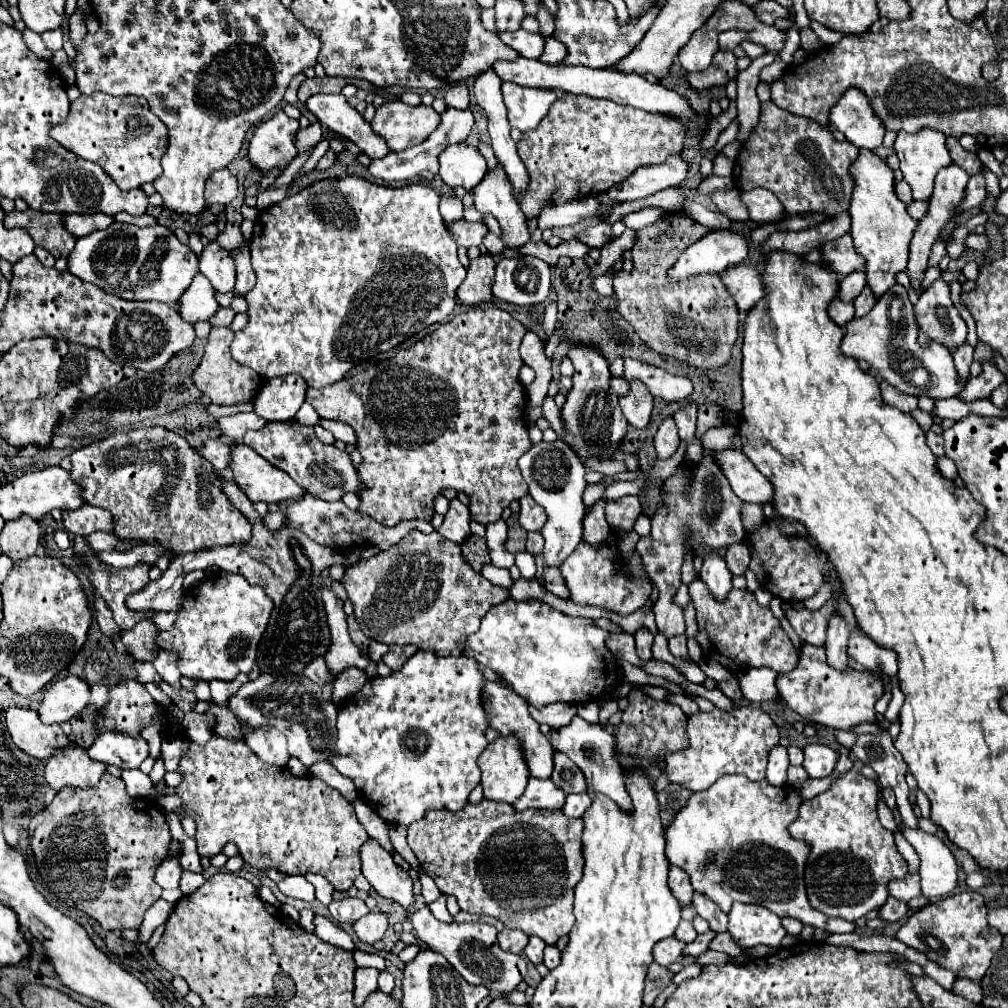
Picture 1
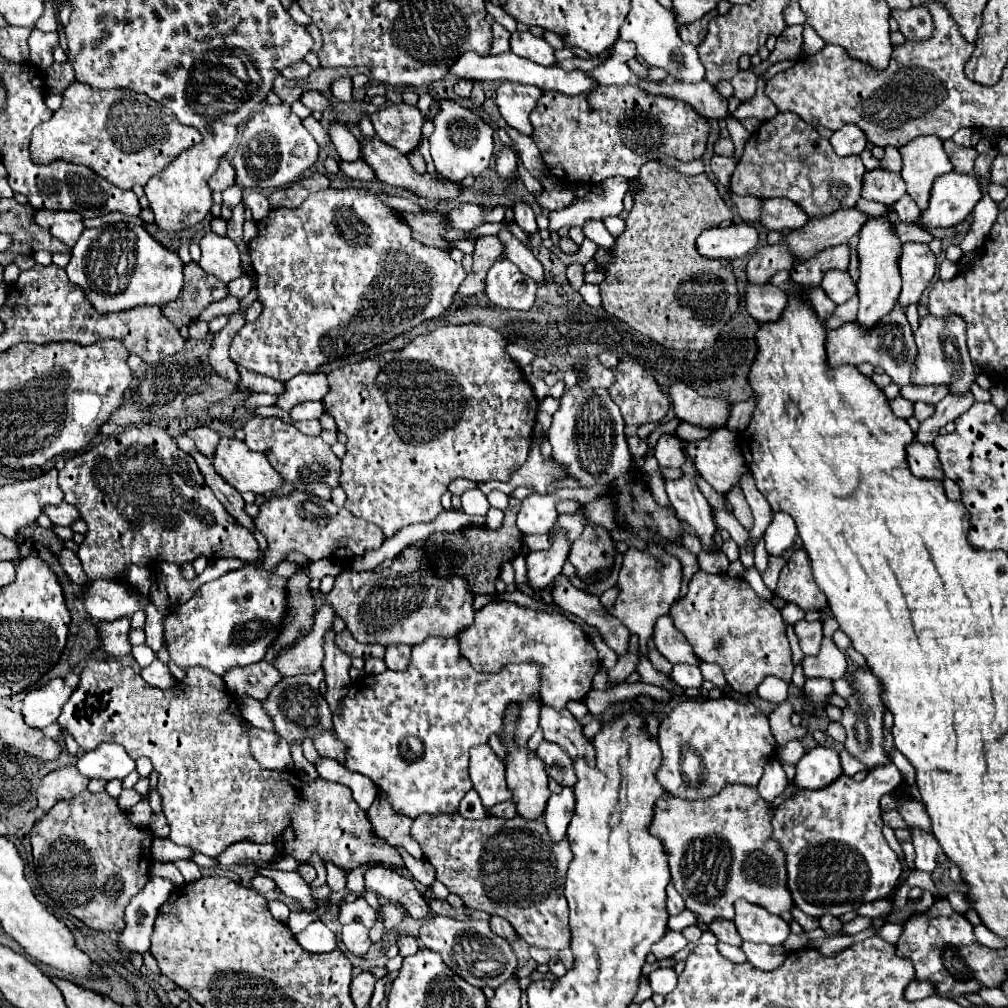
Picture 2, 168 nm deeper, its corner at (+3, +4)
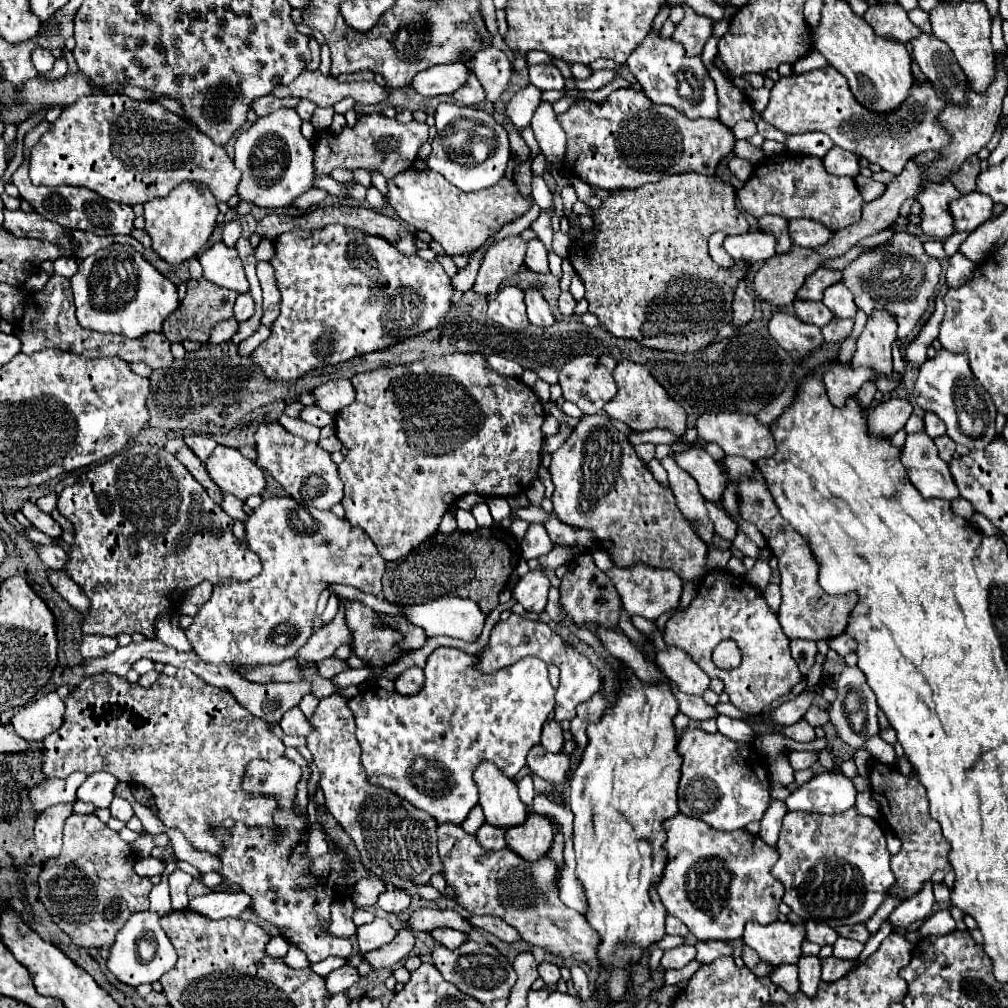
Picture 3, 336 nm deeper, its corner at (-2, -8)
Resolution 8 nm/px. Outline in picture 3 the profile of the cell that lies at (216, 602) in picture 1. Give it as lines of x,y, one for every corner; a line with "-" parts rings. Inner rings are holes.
292,496
264,500
244,520
246,544
262,560
262,572
248,582
214,586
212,598
198,610
186,636
206,664
262,666
288,660
312,636
316,600
332,584
348,584
366,594
382,594
384,560
374,542
332,512
300,506

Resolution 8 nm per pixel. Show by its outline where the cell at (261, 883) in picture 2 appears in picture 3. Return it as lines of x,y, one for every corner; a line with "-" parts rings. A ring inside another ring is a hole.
210,892
190,900
188,908
204,918
222,920
240,916
246,910
246,904
250,904
248,900
250,898
246,898
242,892

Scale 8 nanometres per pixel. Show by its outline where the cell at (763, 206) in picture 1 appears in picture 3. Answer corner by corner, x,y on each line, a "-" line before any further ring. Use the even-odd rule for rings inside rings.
790,220
790,236
796,246
802,248
820,248
830,242
832,230
816,220

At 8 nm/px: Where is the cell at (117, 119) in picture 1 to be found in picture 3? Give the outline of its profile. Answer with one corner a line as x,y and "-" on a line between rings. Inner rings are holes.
82,96
70,108
64,108
50,130
36,142
30,156
30,180
36,186
84,186
106,200
120,204
146,204
154,198
164,198
182,182
204,184
216,202
228,202
238,192
242,174
236,170
222,146
216,146
210,136
202,134
188,120
168,112
158,102
136,102
126,96

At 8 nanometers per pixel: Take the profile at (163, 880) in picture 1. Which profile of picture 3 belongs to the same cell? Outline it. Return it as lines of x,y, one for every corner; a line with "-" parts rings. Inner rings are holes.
138,912
134,916
130,916
130,920
118,932
116,942
112,944
110,956
106,960
106,966
116,976
116,980
120,980
120,982
136,988
140,984
152,984
152,982
160,980
160,976
164,972
168,972
170,968
174,968
174,964
176,964
176,950
170,944
168,936
162,932
158,920
160,920
160,916
154,914
154,912
-
142,942
148,942
152,946
154,954
152,954
150,960
144,960
142,954
140,954
140,944

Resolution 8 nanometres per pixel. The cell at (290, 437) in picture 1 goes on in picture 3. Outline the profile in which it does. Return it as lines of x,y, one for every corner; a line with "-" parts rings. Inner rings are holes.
262,422
256,432
256,464
272,474
272,478
306,508
330,510
342,500
342,482
338,478
336,464
330,454
316,442
306,442
300,436
290,434
280,422

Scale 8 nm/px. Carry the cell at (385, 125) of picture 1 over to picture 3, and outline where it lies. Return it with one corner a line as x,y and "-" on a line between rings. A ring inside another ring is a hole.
372,112
358,116
354,128
346,126
342,132
332,132
330,128
324,128
316,132
314,138
314,168
318,176
330,176
334,168
364,168
368,172
380,172
390,180
396,174
412,168
418,148
428,140
428,124
416,120
402,124
396,118
386,118
380,112

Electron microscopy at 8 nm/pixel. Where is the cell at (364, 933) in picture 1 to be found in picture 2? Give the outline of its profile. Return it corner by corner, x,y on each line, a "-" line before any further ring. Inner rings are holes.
357,922
343,926
343,942
349,952
363,956
371,948
369,928
363,928
363,924
357,924

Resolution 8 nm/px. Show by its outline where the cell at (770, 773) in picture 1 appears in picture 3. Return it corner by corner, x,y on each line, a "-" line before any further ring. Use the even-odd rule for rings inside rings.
772,802
770,808
766,810
766,816
760,822
760,832
758,836
772,848
776,848
778,842
778,834
780,834
780,826
782,826
782,818
786,814
786,806
784,802

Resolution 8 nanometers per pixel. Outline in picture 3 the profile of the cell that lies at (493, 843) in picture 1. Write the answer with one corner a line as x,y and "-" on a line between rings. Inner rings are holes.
440,824
438,826
438,852
444,862
444,878
456,890
456,900
466,912
498,916
504,922
508,922
510,926
514,926
520,932
522,940
526,940
528,944
540,946
546,952
560,954
560,956
574,956
574,960
582,960
582,962
598,960
598,946
602,942
598,938
598,932
586,922
586,918
582,918
578,912
566,908
558,900
558,888
554,888
554,892
550,892
550,888
548,888
550,876
554,876
554,864
550,864
550,860
546,860
546,856
542,860
538,860
538,864
526,864
526,860
522,860
520,856
514,856
514,852
510,852
508,848
484,850
476,842
478,840
474,840
472,834
466,834
456,824
-
546,892
550,892
548,902
544,900

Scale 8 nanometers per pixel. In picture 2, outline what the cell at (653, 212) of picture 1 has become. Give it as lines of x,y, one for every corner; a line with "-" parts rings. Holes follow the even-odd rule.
609,216
603,220
603,224
611,232
611,236
615,236
615,238
625,232
625,220
621,220
619,216

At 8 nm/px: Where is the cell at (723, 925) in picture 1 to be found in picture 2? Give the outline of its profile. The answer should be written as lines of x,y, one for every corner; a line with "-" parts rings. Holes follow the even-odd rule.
715,918
707,928
719,938
719,942
727,942
727,944
733,944
733,946
741,946
741,938
739,938
739,934
735,930
735,924
731,920

